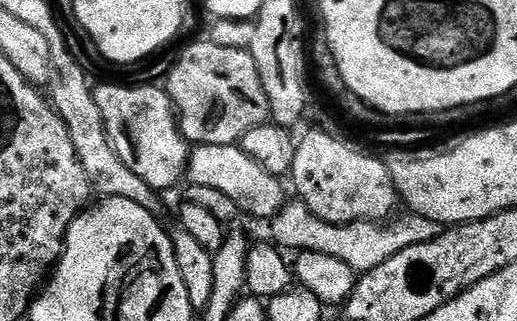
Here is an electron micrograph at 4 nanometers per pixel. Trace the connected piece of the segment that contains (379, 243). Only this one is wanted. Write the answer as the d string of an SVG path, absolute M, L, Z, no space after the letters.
M288 202L270 222L273 236L271 239L277 245L289 244L300 252L317 252L342 258L346 266L350 266L358 274L363 274L374 270L374 266L382 266L386 258L394 258L394 254L406 250L406 246L414 246L438 238L442 231L442 225L425 216L408 214L405 220L395 220L393 219L389 224L371 220L359 220L353 224L331 224L318 218L306 205Z

